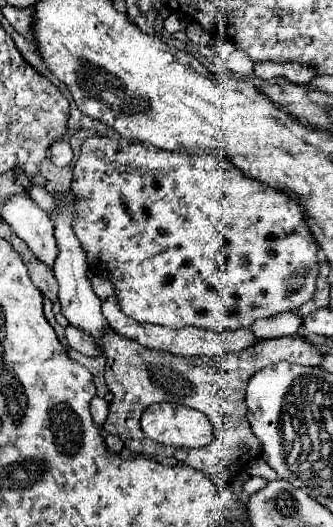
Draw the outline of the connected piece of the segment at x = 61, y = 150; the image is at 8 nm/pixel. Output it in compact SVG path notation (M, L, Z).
M59 140L51 146L51 158L53 158L53 164L59 164L59 166L67 166L71 164L73 160L73 150L69 146L69 142L65 140Z

